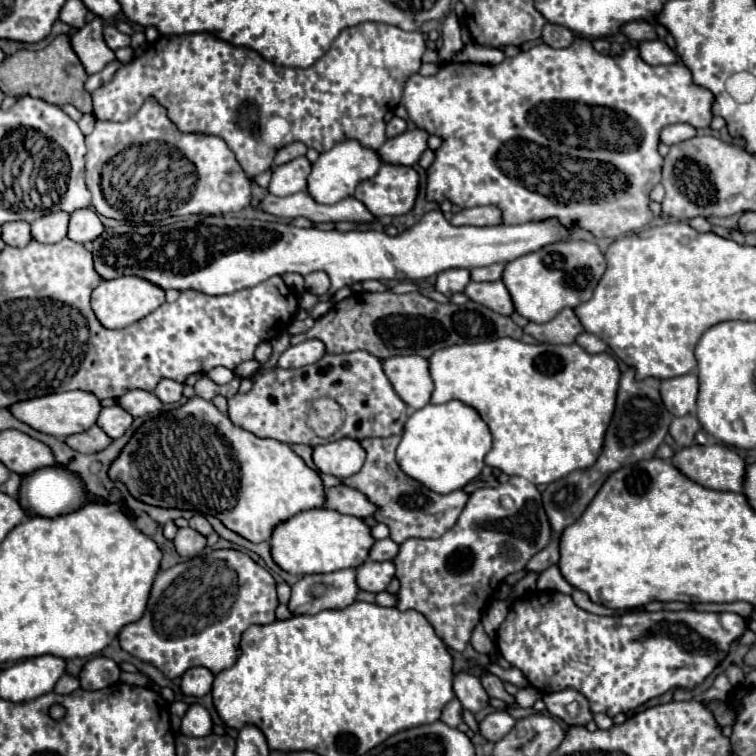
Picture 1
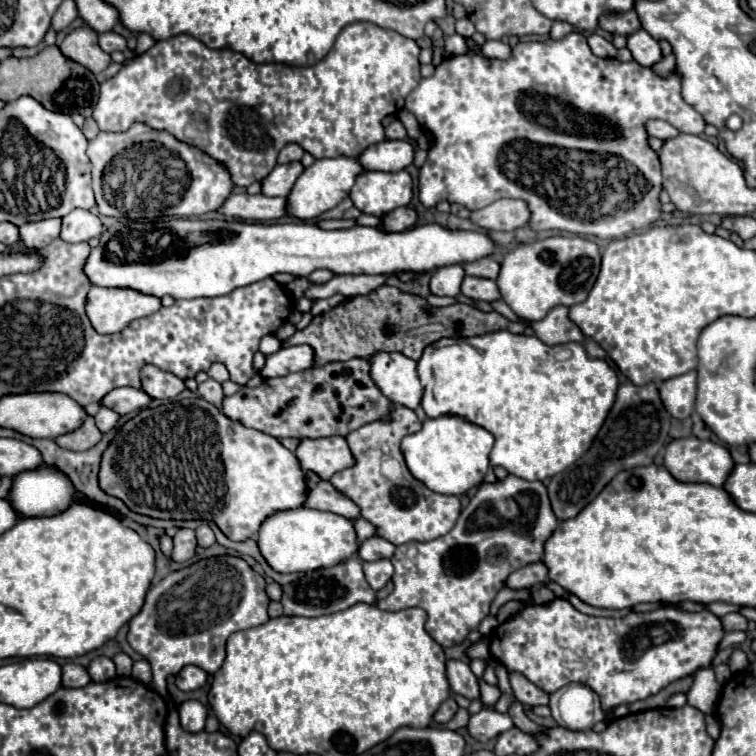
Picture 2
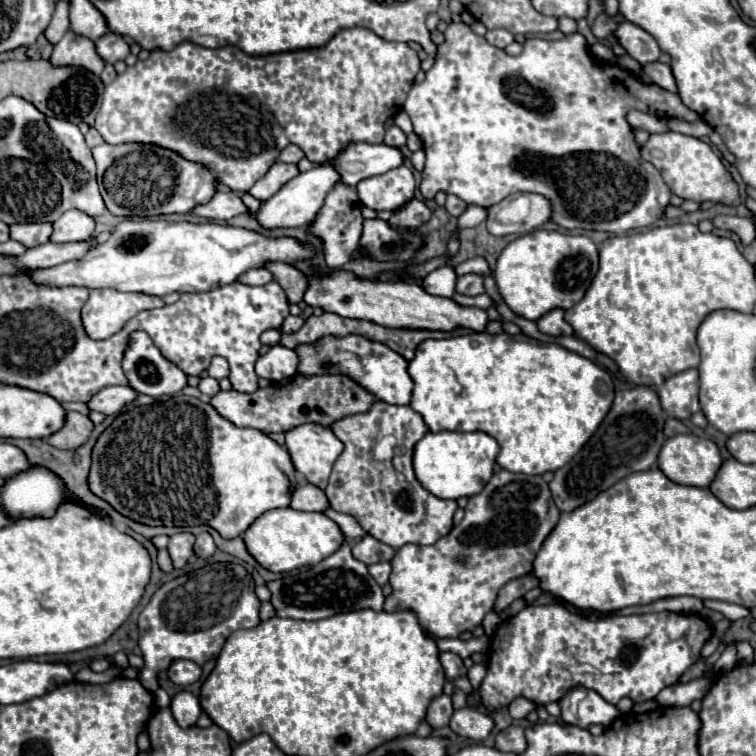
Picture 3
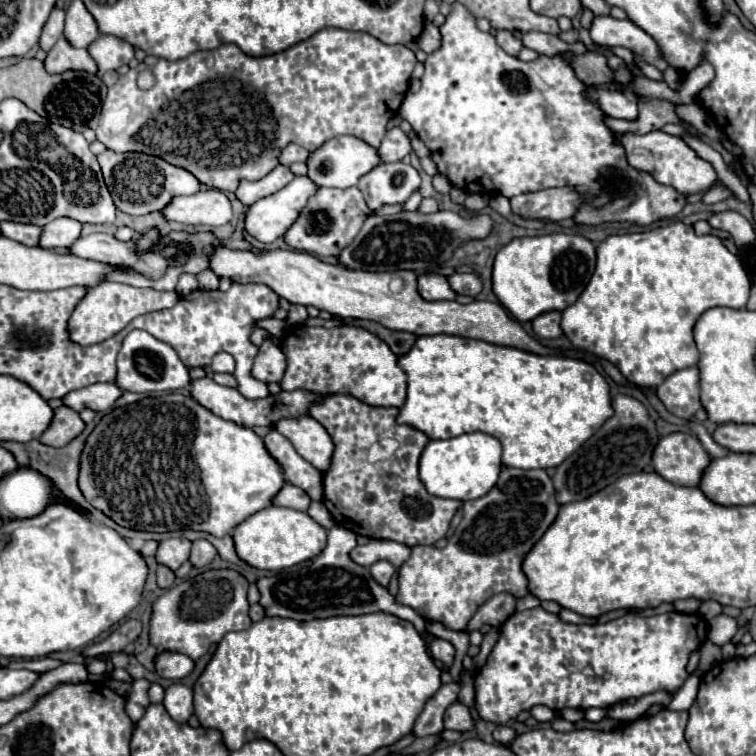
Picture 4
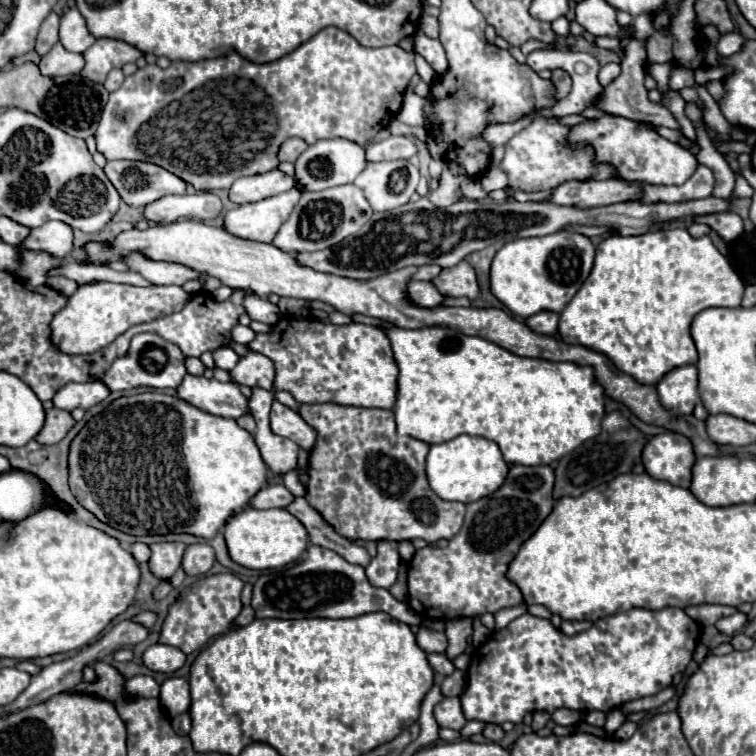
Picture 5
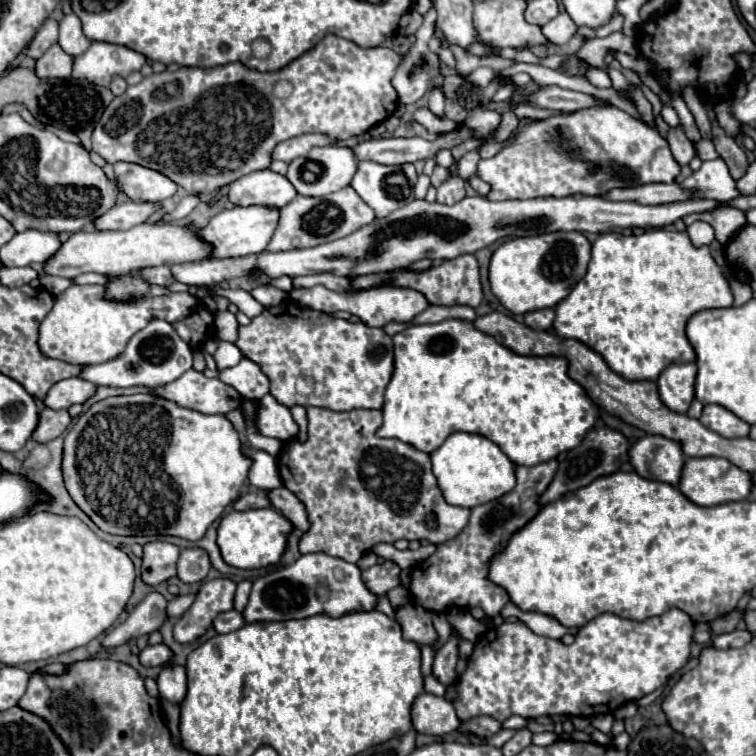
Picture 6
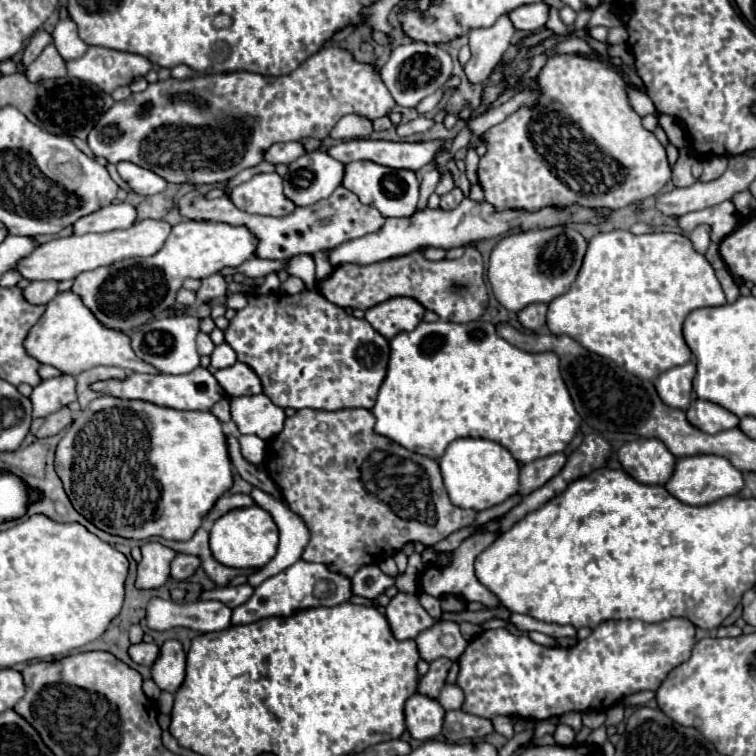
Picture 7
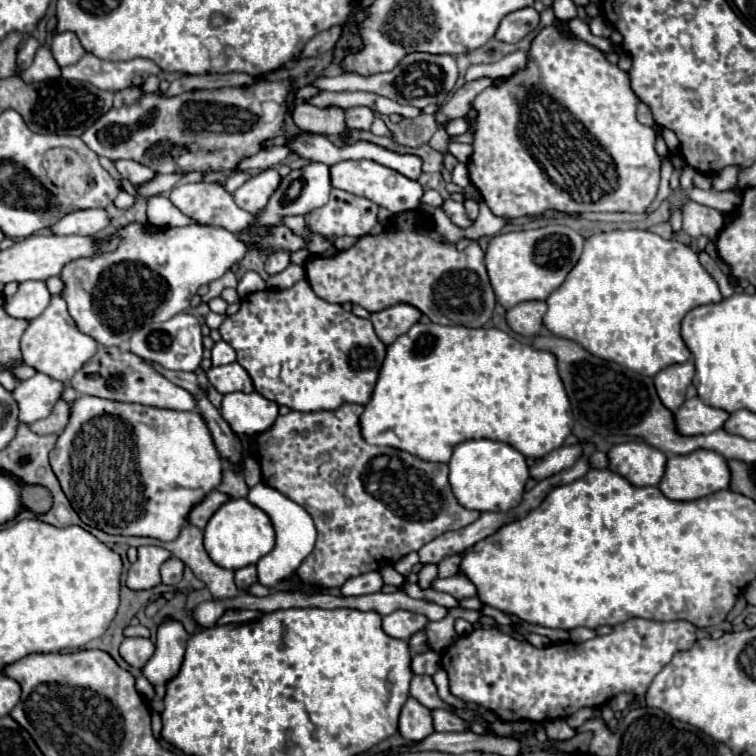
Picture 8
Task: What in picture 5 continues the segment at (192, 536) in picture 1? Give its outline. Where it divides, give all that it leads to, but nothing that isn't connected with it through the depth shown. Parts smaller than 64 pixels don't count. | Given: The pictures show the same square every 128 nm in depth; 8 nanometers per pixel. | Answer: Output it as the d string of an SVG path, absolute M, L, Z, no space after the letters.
M162 542L150 546L150 570L156 578L168 580L182 564L182 556L186 550L186 544L182 542Z

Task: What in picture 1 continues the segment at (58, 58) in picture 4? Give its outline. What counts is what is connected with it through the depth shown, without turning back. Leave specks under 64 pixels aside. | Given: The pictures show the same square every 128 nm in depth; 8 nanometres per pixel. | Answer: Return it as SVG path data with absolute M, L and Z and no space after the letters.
M94 16L90 22L84 24L84 28L80 28L72 36L72 48L78 54L88 74L96 74L106 64L116 60L114 52L104 44L102 28L104 28L104 20L100 16Z

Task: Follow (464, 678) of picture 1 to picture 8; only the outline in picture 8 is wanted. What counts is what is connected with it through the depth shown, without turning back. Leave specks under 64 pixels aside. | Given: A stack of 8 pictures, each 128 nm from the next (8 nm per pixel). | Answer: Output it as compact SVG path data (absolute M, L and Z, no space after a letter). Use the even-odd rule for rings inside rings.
M388 564L382 567L379 572L384 584L396 586L398 589L402 588L405 578L398 573L392 565ZM396 610L388 616L384 616L382 624L384 624L384 632L388 636L410 640L410 636L414 636L428 624L428 618L422 614L408 612L408 610Z

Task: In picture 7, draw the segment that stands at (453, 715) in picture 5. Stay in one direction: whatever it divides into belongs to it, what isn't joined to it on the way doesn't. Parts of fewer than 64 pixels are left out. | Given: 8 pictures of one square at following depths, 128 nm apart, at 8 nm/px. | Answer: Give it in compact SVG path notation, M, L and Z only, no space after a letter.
M414 694L406 702L406 726L412 738L416 740L432 740L442 732L444 722L444 708L438 704L438 700Z

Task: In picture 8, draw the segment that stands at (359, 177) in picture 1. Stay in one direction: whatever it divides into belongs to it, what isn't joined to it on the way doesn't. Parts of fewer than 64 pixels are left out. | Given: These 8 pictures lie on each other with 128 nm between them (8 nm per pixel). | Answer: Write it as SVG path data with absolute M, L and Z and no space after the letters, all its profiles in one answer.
M132 224L116 232L122 238L122 244L116 252L74 260L60 274L64 282L62 298L68 302L70 316L76 320L78 328L84 334L90 334L102 346L124 346L130 336L146 324L146 320L152 318L152 322L164 322L176 316L178 312L188 308L190 298L202 284L210 284L212 280L226 274L248 252L248 246L234 232L216 226L188 224L180 228L166 228L156 234L146 234L142 228L142 224Z

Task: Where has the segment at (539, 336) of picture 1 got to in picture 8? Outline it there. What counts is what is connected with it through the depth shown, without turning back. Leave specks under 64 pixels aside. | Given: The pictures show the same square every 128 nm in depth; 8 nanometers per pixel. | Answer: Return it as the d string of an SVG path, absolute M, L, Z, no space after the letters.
M520 302L508 310L508 326L522 336L536 336L542 328L546 302Z

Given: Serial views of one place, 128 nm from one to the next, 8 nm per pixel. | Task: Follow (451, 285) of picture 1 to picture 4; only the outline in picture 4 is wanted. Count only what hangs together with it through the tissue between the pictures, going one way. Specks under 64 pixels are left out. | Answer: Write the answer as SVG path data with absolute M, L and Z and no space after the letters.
M424 274L418 276L418 292L424 300L454 300L456 292L450 288L446 276Z

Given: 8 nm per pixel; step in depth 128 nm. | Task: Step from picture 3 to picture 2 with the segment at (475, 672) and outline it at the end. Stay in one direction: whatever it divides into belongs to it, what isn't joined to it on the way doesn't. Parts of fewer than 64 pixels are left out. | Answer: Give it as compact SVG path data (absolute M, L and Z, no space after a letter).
M479 678L478 682L480 686L480 699L483 705L494 705L500 697L498 687L486 683L483 678Z

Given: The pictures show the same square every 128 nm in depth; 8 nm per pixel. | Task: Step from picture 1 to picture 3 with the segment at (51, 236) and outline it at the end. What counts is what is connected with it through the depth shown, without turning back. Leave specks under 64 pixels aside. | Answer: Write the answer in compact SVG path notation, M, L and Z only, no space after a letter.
M12 224L10 226L10 238L24 244L26 248L46 244L52 236L52 224Z

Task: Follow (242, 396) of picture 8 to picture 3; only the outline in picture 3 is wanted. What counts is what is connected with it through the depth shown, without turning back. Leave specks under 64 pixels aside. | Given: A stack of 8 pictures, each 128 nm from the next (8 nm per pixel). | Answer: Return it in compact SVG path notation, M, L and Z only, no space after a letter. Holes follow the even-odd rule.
M302 424L286 432L286 450L292 462L308 482L326 488L328 476L336 458L342 454L344 444L334 436L332 430L318 424ZM332 508L326 510L324 514L326 514L326 516L328 516L330 519L334 520L338 526L340 526L340 529L348 540L362 538L362 536L366 535L364 530L362 530L360 525L352 516L339 513Z

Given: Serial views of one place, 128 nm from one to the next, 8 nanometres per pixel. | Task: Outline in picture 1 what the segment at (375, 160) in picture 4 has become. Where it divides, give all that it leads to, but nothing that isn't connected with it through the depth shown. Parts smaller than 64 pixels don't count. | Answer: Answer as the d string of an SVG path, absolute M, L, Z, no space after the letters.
M410 128L402 132L400 136L388 138L380 148L380 156L388 164L404 164L404 166L414 166L422 152L428 148L428 132L422 128Z

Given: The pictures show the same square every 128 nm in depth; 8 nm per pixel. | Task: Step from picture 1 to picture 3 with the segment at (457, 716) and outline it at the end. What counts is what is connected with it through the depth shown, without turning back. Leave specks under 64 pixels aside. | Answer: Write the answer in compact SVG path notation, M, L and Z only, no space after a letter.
M442 694L442 696L438 696L436 700L430 702L428 714L426 714L426 722L428 722L432 728L444 728L444 726L448 726L452 712L454 712L454 708L452 708L450 696L444 696L444 694Z

